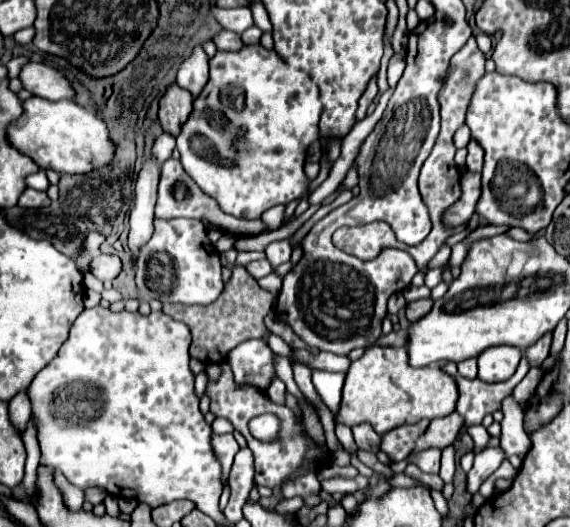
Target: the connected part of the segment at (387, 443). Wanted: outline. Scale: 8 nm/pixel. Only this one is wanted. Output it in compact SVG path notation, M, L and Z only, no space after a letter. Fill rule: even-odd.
M422 419L414 425L402 425L402 427L396 427L388 433L384 433L380 451L384 451L392 461L406 459L414 447L414 443L418 441L418 437L426 431L428 423L430 423L428 419Z

